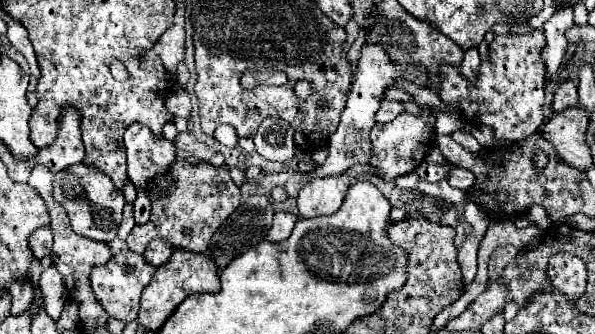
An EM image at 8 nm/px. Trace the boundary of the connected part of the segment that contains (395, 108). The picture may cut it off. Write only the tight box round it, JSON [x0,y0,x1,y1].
[375,101,403,123]

